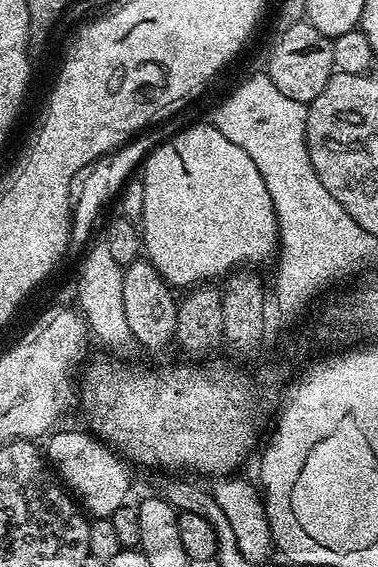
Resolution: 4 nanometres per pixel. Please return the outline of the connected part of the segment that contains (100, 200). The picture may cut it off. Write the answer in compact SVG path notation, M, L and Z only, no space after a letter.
M169 119L164 125L156 127L157 126L150 128L148 133L136 136L133 140L129 141L124 146L120 146L114 152L100 157L84 174L82 178L82 181L84 181L80 191L78 188L72 208L70 241L67 244L67 251L65 254L68 260L71 258L75 261L80 258L86 245L90 242L89 237L101 209L114 194L116 196L122 190L123 185L125 185L132 176L131 171L134 168L136 170L140 166L140 163L152 149L160 145L161 142L165 142L178 134L183 128L183 123L177 119Z

